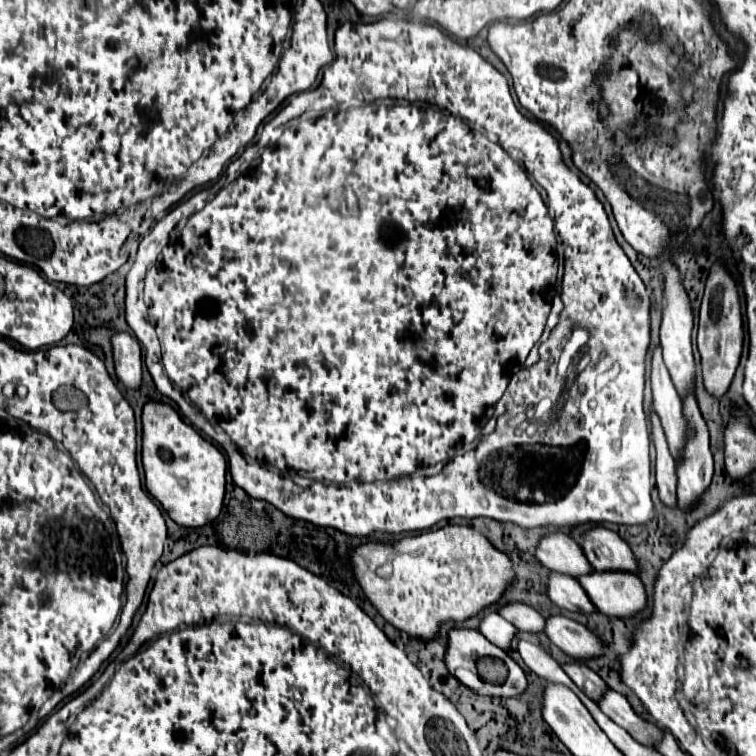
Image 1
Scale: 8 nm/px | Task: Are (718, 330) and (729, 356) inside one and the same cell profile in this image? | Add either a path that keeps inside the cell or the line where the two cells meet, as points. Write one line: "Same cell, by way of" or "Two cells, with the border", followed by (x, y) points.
Same cell, by way of (723, 341)

